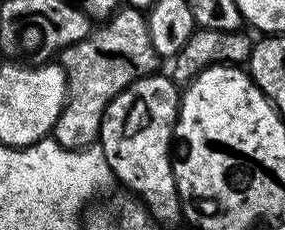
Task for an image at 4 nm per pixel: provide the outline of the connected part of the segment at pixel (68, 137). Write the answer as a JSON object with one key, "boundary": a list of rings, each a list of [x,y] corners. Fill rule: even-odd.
{"boundary":[[[84,38],[73,47],[65,47],[60,52],[61,74],[64,76],[66,87],[66,103],[63,105],[59,119],[52,130],[52,138],[70,151],[77,151],[79,147],[91,146],[98,139],[98,130],[104,117],[107,103],[128,86],[124,81],[124,69],[134,69],[134,59],[130,63],[128,57],[120,57],[120,53],[106,51],[102,47],[94,47],[96,43],[90,38]],[[120,59],[126,59],[120,63]],[[114,73],[120,73],[114,77]]]}

